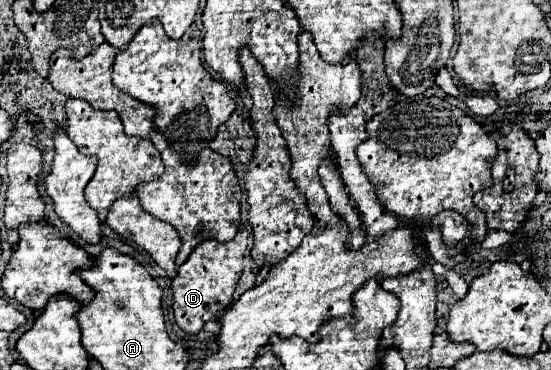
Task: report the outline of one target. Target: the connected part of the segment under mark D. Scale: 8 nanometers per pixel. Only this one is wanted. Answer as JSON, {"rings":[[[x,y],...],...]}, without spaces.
{"rings":[[[237,232],[231,242],[221,244],[219,240],[201,242],[181,264],[173,280],[173,312],[175,322],[187,334],[197,334],[205,322],[217,318],[233,302],[233,290],[243,272],[243,258],[247,252],[247,232]]]}

